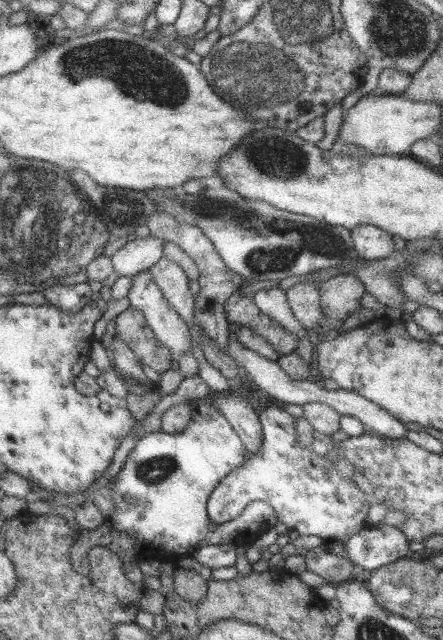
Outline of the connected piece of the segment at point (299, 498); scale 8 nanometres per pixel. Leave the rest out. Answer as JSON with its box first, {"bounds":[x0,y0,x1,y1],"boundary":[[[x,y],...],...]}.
{"bounds":[206,403,370,541],"boundary":[[[278,403],[272,405],[255,405],[262,428],[262,447],[258,451],[246,454],[240,467],[229,471],[210,492],[206,501],[208,519],[212,523],[222,523],[242,513],[244,506],[251,501],[260,500],[268,503],[276,512],[276,519],[283,523],[291,533],[296,535],[317,535],[318,537],[337,541],[347,535],[352,535],[360,528],[367,527],[364,518],[367,516],[370,504],[367,496],[358,489],[354,481],[338,475],[334,461],[326,456],[320,456],[310,447],[302,447],[294,437],[294,417],[286,413]]]}

